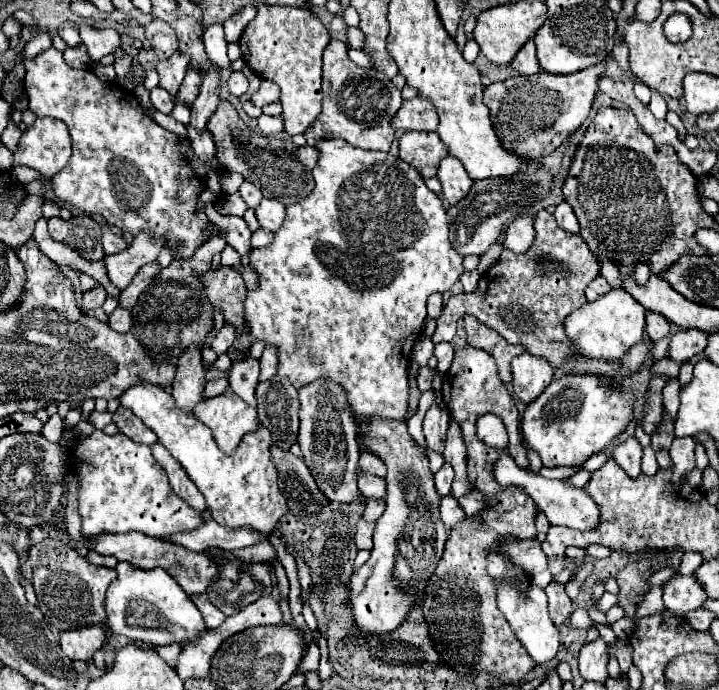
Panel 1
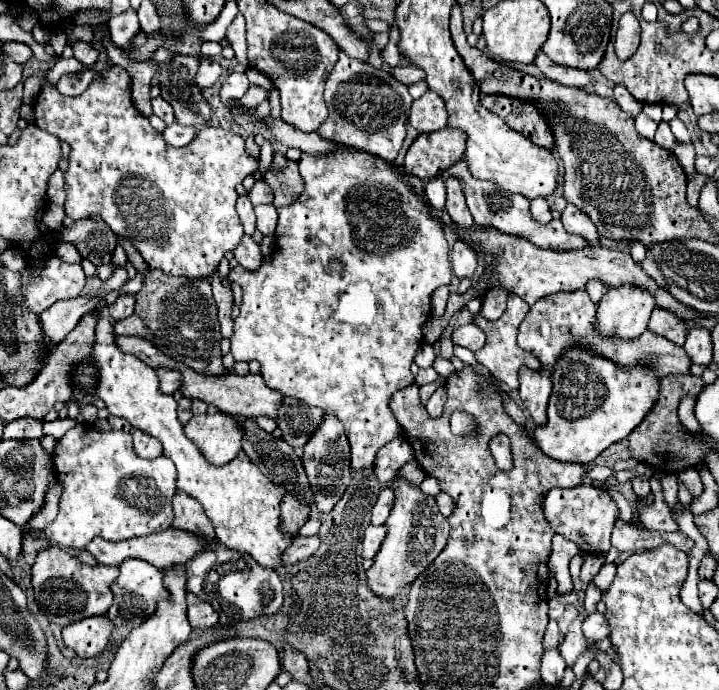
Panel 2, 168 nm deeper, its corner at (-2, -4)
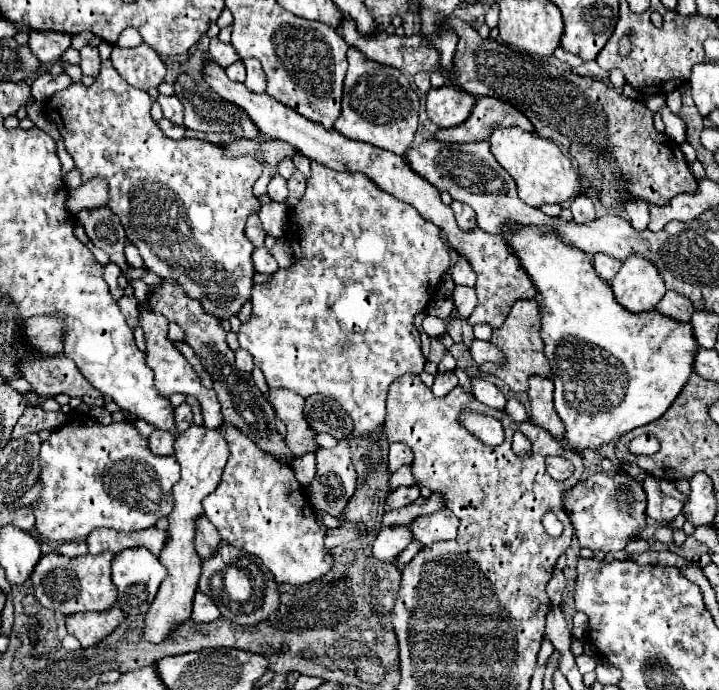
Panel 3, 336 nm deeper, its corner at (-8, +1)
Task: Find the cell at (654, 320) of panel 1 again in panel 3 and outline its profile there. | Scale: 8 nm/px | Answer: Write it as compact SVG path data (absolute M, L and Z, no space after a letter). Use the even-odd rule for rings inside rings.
M666 291L666 295L660 299L660 303L656 305L656 311L660 311L662 315L668 315L668 317L674 317L682 323L690 321L692 313L694 313L694 307L692 303L688 301L688 297L676 293L676 291Z

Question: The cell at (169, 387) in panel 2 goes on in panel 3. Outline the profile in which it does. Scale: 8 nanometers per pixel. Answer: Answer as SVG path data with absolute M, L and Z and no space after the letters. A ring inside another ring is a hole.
M146 303L144 309L142 309L142 315L140 315L140 325L142 325L144 337L146 337L146 365L154 371L156 391L162 397L170 397L174 393L196 397L196 401L202 407L204 427L216 429L222 423L222 413L220 413L220 403L216 399L216 391L202 387L202 383L198 379L198 375L194 373L192 365L182 357L182 353L176 349L176 345L168 339L168 319L164 319L164 315L158 315L158 313L150 311L150 305Z

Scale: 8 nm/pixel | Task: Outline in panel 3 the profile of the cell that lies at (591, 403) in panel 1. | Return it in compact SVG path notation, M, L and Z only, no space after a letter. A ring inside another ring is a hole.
M504 225L500 229L512 255L518 257L522 269L532 279L540 295L540 337L544 339L544 355L552 367L550 379L554 383L554 405L556 413L566 425L566 443L580 451L596 449L636 427L662 417L680 395L692 373L698 343L694 339L690 321L678 323L676 319L660 315L658 311L632 313L624 309L616 301L610 283L606 283L594 271L592 257L558 239L556 231L540 231L534 225Z

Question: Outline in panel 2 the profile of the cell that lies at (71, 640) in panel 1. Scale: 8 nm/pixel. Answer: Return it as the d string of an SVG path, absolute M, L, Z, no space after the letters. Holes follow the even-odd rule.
M94 616L62 628L62 640L64 646L72 648L80 658L94 658L106 648L112 628L114 624L110 624L106 616Z

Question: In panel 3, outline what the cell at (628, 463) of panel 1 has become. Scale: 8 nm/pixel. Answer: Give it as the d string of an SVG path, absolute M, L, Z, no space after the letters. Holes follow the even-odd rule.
M650 475L644 479L644 491L646 491L646 497L648 497L648 509L646 509L648 517L662 523L662 521L672 521L680 515L682 503L676 501L674 497L666 497L660 491L658 481L652 479Z

